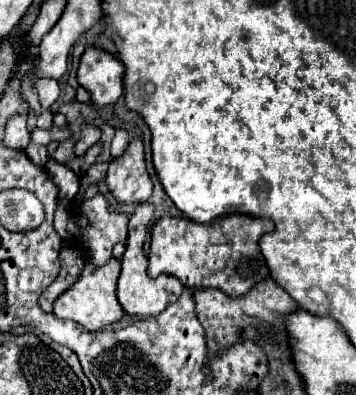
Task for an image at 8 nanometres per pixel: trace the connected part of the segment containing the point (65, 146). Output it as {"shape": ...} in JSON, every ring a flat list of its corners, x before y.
{"shape":[[73,138,60,142,57,150,53,153,52,157,55,161,65,164,65,162,71,161,76,158,73,148,76,141]]}

